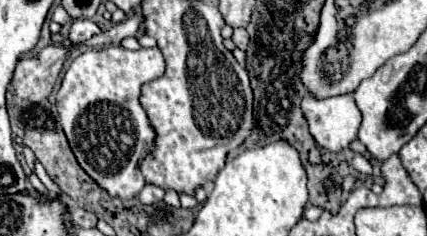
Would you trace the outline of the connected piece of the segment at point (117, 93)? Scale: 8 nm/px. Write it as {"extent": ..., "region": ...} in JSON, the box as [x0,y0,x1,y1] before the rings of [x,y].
{"extent":[57,45,165,199],"region":[[[107,45],[99,51],[91,49],[81,53],[77,59],[73,59],[73,63],[63,75],[61,87],[57,91],[57,109],[59,109],[63,131],[69,139],[71,151],[77,157],[81,169],[111,197],[133,199],[145,187],[145,179],[143,173],[139,171],[139,165],[155,147],[153,143],[155,129],[151,127],[139,97],[141,97],[141,87],[147,81],[161,77],[163,71],[165,71],[165,61],[157,47],[129,51],[121,45]]]}

